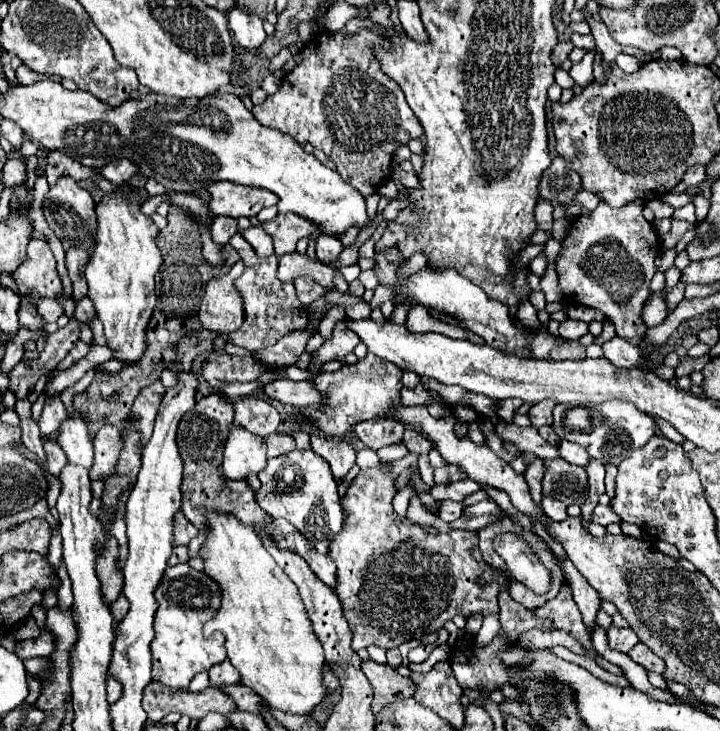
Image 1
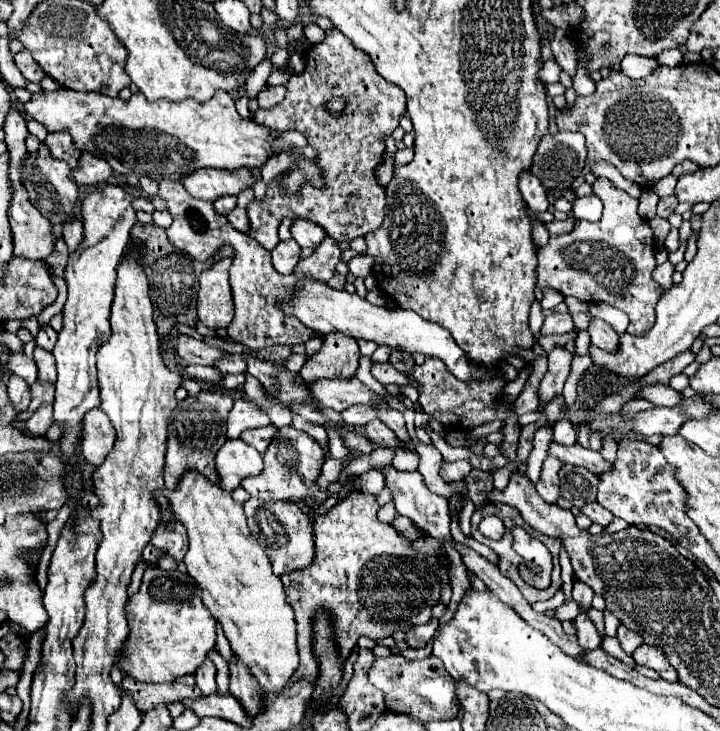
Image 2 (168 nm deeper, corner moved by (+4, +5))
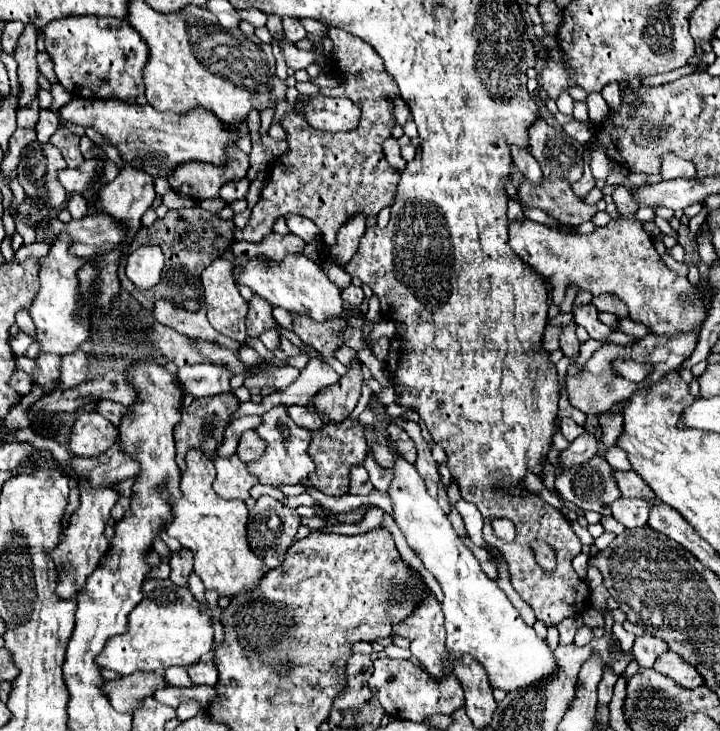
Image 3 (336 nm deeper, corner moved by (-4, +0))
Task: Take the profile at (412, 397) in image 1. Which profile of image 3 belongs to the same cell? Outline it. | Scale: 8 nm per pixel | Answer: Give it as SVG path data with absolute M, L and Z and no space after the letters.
M346 418L340 424L324 422L324 426L316 432L310 432L310 446L308 454L316 464L314 476L310 476L310 482L328 496L344 496L350 490L350 470L354 466L360 466L366 458L366 438L364 438L364 426L358 420Z

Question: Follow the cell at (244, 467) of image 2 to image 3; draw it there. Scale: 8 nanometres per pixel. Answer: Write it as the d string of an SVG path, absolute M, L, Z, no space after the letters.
M236 454L230 458L216 458L214 466L216 466L214 490L222 498L228 498L228 500L250 498L250 488L258 484L258 478L248 472L246 464Z

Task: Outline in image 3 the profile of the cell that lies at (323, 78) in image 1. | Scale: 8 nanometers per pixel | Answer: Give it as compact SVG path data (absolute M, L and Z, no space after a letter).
M330 28L328 36L336 48L334 66L342 74L344 84L338 88L326 88L320 92L324 96L350 98L362 112L360 124L356 126L356 130L332 134L332 132L322 132L322 130L310 128L308 122L302 116L298 116L294 110L286 112L282 126L288 134L290 152L280 156L278 160L274 160L274 168L270 168L268 176L266 176L266 186L262 188L256 206L252 208L252 216L242 230L234 228L234 240L250 240L250 242L260 240L272 232L272 224L276 222L276 218L280 218L286 212L294 212L294 214L306 214L306 218L310 218L320 228L322 242L330 248L330 246L334 246L334 236L336 236L338 228L342 226L342 222L346 222L346 218L350 218L350 214L358 214L358 210L362 210L366 216L372 216L372 214L378 214L384 206L392 206L392 202L394 202L394 190L398 186L400 172L396 172L384 160L380 144L392 134L392 128L396 124L396 118L392 114L392 96L398 94L398 86L396 86L394 78L386 72L384 62L378 56L378 52L374 52L366 42L362 42L362 38L358 38L350 32L338 30L338 28Z

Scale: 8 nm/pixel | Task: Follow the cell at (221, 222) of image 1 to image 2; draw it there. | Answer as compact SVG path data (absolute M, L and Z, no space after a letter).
M220 197L220 201L214 201L214 211L218 215L228 215L232 209L236 207L236 199L234 197Z

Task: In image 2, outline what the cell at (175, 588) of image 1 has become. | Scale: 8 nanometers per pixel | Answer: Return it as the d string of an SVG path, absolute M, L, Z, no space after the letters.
M150 565L144 571L140 591L128 599L126 609L130 617L130 637L124 645L122 659L118 659L118 667L138 681L174 683L184 675L192 675L208 659L208 653L216 647L216 621L202 605L200 585L188 573L164 571L158 565Z

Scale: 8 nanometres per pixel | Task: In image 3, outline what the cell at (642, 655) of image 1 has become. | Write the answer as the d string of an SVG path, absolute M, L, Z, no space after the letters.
M674 652L662 654L662 658L658 658L654 668L660 674L674 678L674 682L678 682L680 686L686 686L686 688L698 688L704 684L704 678L700 676L700 672L692 664L688 664L682 656L678 656Z

